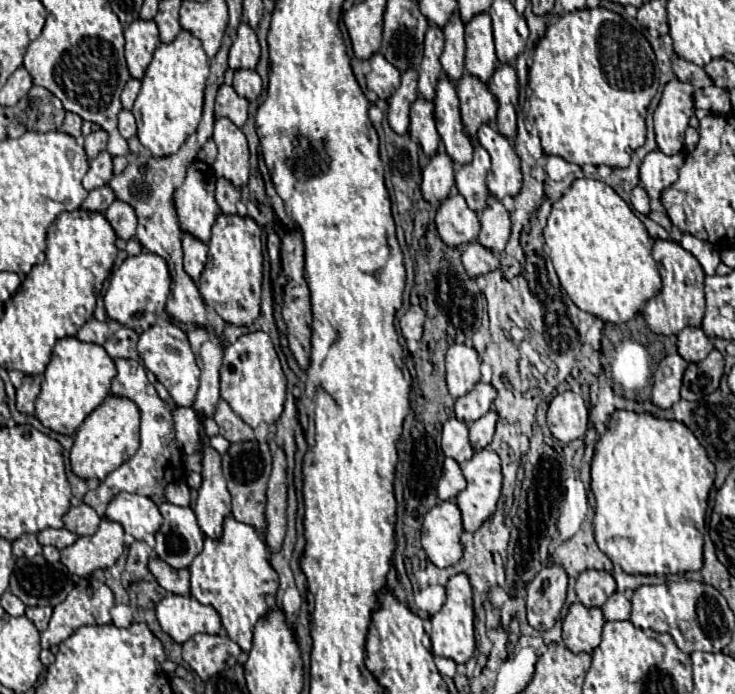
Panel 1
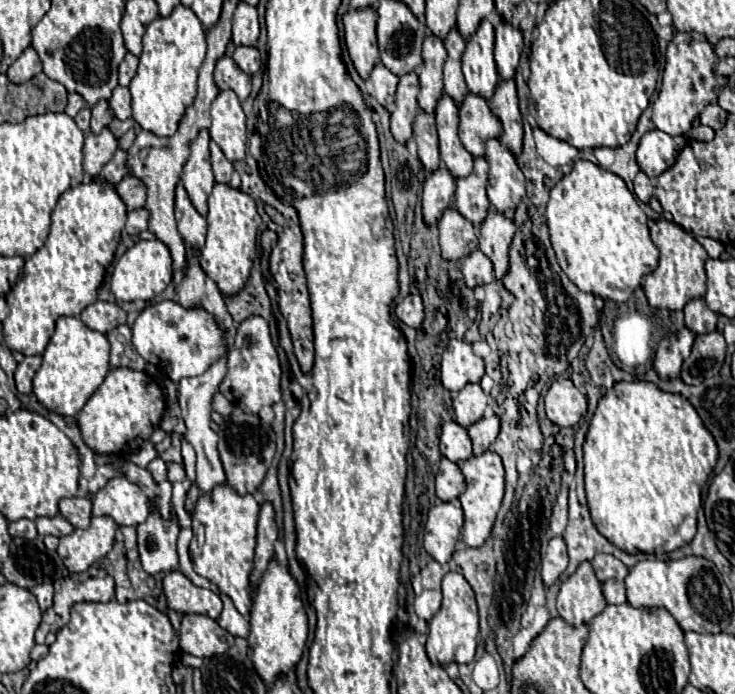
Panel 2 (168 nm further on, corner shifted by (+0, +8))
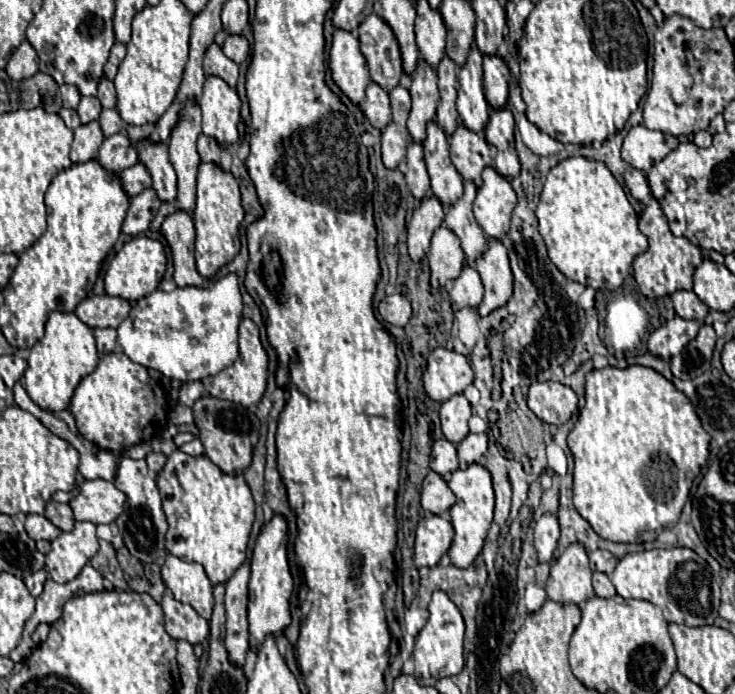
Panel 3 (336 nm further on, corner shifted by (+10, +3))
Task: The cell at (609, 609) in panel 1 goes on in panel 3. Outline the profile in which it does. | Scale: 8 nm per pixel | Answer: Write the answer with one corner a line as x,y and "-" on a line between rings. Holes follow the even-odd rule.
594,573
594,579
592,579
592,585
594,585
594,593
598,597
614,597
616,591
614,591
614,585
612,581
608,579
606,573

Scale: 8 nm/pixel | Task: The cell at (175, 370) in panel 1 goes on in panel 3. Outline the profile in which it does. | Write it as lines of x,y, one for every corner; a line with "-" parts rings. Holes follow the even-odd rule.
234,273
214,279
210,287
176,287
174,291
156,289
154,293
142,297
132,307
130,315
120,323
118,345
122,351
138,365
160,371
168,379
194,381
216,375
224,367
232,365
238,357
238,323
242,319
240,287

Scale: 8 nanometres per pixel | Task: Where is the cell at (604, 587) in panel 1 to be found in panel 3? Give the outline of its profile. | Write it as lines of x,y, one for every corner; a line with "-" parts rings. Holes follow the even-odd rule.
596,549
596,551
590,553
590,567
594,571
606,573
606,575
610,576
617,563
618,559
609,551

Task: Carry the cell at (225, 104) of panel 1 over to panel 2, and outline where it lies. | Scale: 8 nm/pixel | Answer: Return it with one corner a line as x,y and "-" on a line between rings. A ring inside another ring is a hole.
228,56
218,60
214,70
214,80
220,92
232,90
240,102
244,102
250,96
250,76
246,76

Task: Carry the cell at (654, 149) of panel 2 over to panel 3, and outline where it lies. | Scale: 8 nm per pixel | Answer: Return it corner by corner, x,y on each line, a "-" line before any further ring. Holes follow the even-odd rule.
636,125
624,137
622,159
640,171
648,171
654,163
662,161
676,145
676,137

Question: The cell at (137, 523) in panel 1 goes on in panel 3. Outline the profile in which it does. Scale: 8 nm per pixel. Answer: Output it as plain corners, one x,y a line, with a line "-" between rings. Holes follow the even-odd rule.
94,479
94,481
80,481
80,493
68,503
74,511
76,521
90,521
98,523
112,523
122,513
124,507
124,493
118,491
110,481

